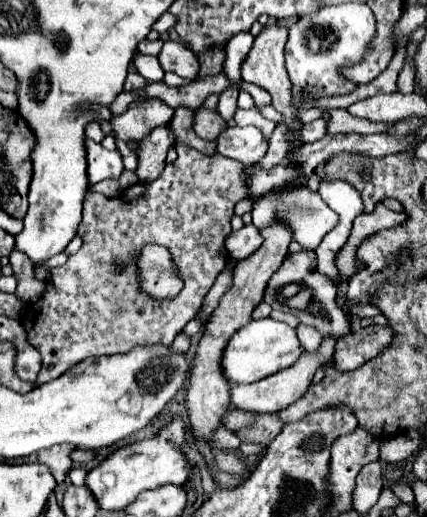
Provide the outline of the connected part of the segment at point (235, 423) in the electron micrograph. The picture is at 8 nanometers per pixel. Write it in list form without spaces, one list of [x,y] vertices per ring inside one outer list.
[[[232,409],[232,411],[228,411],[228,415],[224,415],[224,427],[228,427],[234,433],[242,427],[252,425],[252,423],[254,423],[254,413],[248,413],[248,411]]]

